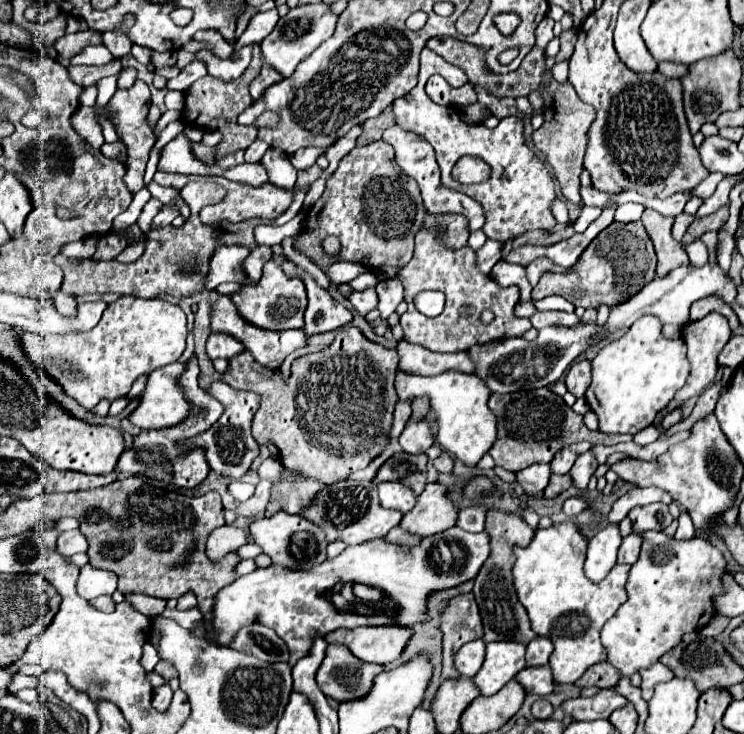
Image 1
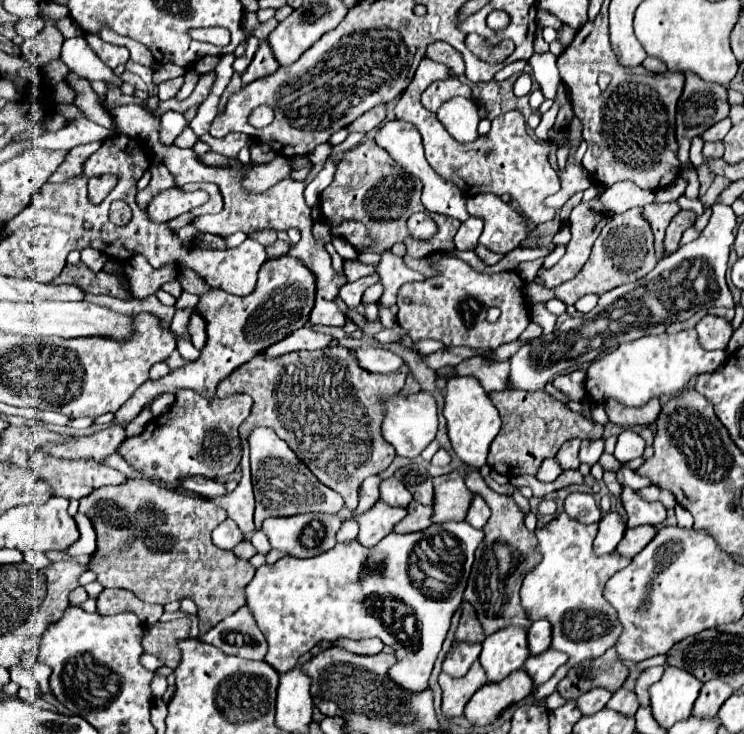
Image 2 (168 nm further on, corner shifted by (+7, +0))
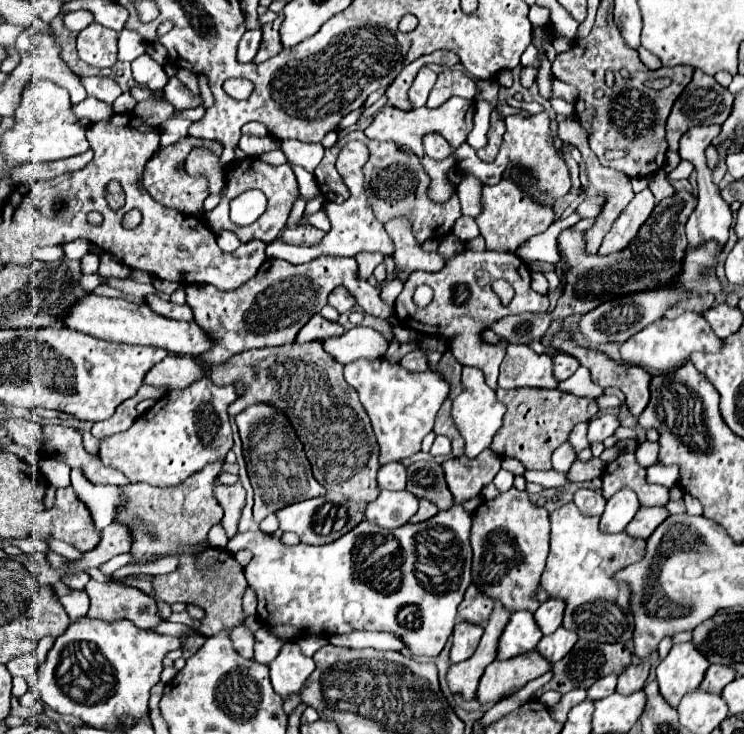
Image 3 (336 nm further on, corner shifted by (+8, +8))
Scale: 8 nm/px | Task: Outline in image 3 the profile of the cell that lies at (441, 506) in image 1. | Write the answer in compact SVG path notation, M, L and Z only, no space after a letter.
M485 449L475 459L469 459L465 455L447 459L443 463L443 469L447 487L453 493L453 503L463 505L493 481L493 477L501 469L501 459L491 449Z

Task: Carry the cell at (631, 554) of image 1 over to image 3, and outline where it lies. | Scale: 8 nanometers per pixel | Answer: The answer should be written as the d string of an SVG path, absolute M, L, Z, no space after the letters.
M641 507L633 521L627 525L627 535L635 539L647 539L657 525L667 519L667 509L665 507Z

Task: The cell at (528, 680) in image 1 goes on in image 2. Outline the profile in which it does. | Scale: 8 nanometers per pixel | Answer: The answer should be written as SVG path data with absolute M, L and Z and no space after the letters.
M550 647L548 651L544 651L544 653L540 653L540 655L532 655L532 657L524 663L524 669L526 669L528 675L534 679L534 685L542 685L542 683L546 683L546 681L554 675L554 671L556 671L558 667L566 665L566 661L568 661L568 655L566 655L566 653Z

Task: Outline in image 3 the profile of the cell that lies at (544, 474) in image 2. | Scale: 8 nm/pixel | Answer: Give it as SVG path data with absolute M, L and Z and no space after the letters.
M563 443L563 445L559 445L559 447L555 449L555 453L553 453L553 469L559 471L559 473L567 473L569 467L571 467L571 463L573 463L575 459L577 459L577 457L575 457L571 445L569 445L569 443Z

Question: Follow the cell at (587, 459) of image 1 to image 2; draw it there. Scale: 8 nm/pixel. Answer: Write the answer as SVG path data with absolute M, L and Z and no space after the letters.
M584 439L580 447L580 461L594 465L604 453L604 439Z

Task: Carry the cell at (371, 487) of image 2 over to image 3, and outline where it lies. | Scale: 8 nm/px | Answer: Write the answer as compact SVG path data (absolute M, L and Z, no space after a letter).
M387 359L355 361L345 365L345 379L357 389L359 399L371 419L377 443L381 447L379 465L401 461L421 451L423 437L433 429L435 415L449 395L449 383L433 371L409 373L401 365L393 365Z

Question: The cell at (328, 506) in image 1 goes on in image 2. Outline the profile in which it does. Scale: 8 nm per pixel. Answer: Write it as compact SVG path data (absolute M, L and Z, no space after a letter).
M378 501L370 511L366 511L358 519L358 523L360 523L358 541L366 547L376 545L380 539L384 539L388 533L392 533L394 525L400 523L406 515L408 515L408 509L392 507L384 501Z

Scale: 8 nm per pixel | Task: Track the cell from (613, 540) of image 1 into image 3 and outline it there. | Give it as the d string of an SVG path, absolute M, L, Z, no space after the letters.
M621 489L619 493L615 493L607 501L607 507L601 515L599 529L603 533L621 533L621 531L625 531L627 523L635 517L637 509L639 509L637 495L631 489Z

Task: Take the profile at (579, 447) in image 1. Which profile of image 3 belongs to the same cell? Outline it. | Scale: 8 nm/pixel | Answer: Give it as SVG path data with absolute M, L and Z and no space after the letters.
M587 423L575 425L573 431L569 433L569 439L567 441L569 441L569 445L573 447L575 453L581 453L585 447L589 447L587 445Z

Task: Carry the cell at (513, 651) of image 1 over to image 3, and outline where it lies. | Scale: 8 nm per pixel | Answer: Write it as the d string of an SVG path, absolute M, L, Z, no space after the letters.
M519 611L509 617L509 623L505 625L501 637L499 637L499 649L497 659L505 661L511 657L517 657L521 653L533 651L541 639L541 631L533 619L531 613Z

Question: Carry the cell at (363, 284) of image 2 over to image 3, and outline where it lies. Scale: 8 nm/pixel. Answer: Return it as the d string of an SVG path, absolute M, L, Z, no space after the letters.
M359 253L357 257L357 265L359 265L359 279L361 281L367 281L369 277L371 277L371 273L373 273L373 269L383 261L383 255L379 253Z

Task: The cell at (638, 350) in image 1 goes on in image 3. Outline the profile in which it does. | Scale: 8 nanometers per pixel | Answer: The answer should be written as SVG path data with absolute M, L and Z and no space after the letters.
M683 313L677 319L659 319L653 325L645 327L643 331L635 333L621 345L621 365L625 367L643 367L653 375L663 375L669 371L679 369L691 353L717 353L723 347L723 339L715 337L703 315L697 313Z

